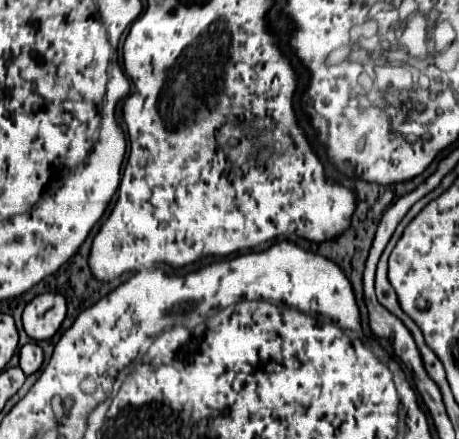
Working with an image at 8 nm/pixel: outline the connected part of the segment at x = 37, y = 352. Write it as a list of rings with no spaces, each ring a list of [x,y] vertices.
[[[28,343],[20,349],[20,369],[26,373],[26,375],[32,375],[36,373],[40,367],[42,367],[42,361],[44,361],[44,355],[42,355],[42,349],[36,345],[36,343]]]

